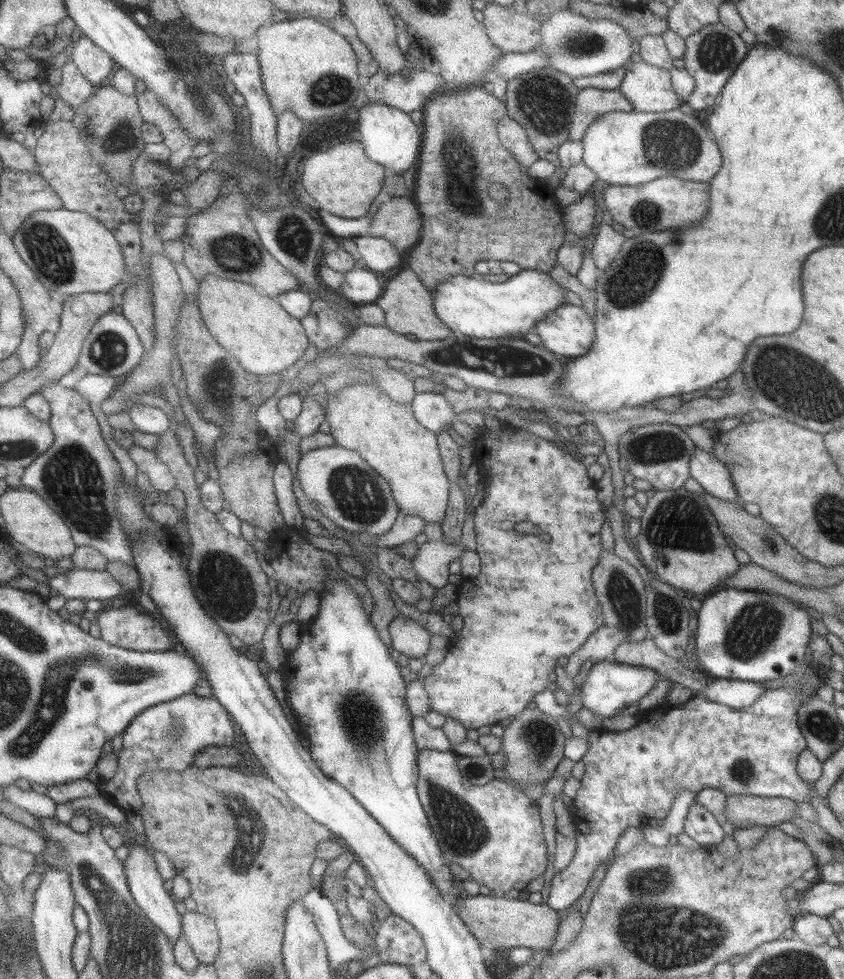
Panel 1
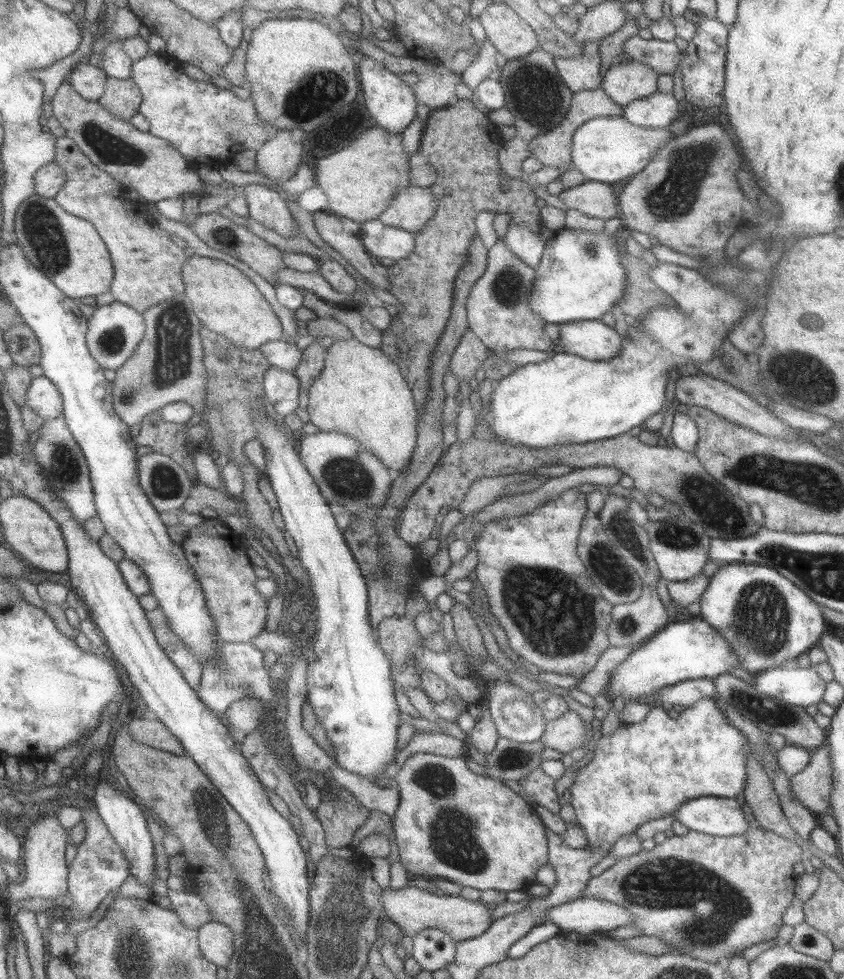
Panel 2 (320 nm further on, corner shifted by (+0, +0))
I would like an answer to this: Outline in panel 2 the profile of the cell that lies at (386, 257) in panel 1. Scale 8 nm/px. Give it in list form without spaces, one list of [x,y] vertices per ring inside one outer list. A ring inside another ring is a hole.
[[[383,225],[379,236],[363,234],[360,239],[365,244],[368,254],[377,259],[390,258],[401,261],[402,258],[409,256],[414,247],[414,233],[392,226]]]

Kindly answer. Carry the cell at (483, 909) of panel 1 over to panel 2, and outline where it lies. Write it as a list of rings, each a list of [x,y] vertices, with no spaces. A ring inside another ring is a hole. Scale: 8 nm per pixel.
[[[391,887],[382,889],[381,897],[383,919],[389,920],[406,936],[413,939],[419,931],[425,928],[437,928],[445,932],[455,942],[468,940],[487,931],[491,922],[489,912],[482,906],[482,902],[469,901],[460,895],[437,895],[419,890],[415,887],[403,887],[393,890]]]

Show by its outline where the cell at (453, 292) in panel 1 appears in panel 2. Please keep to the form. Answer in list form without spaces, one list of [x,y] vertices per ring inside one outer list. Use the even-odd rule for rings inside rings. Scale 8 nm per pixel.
[[[561,227],[548,241],[544,241],[528,298],[531,312],[535,312],[545,324],[600,320],[604,314],[611,312],[611,307],[616,305],[624,293],[621,250],[613,234],[607,234],[605,229],[592,233]]]

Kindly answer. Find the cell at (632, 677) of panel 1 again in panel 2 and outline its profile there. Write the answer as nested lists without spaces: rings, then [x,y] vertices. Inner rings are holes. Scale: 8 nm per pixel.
[[[701,617],[686,622],[671,620],[639,648],[632,649],[626,660],[615,667],[604,695],[609,700],[617,696],[640,700],[662,686],[682,680],[713,678],[727,673],[733,666],[739,667],[740,662],[730,644]]]

